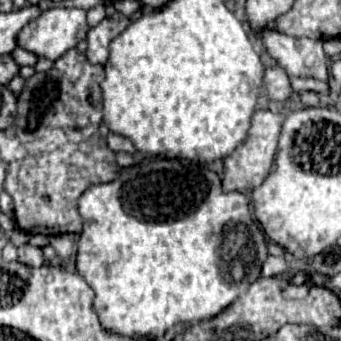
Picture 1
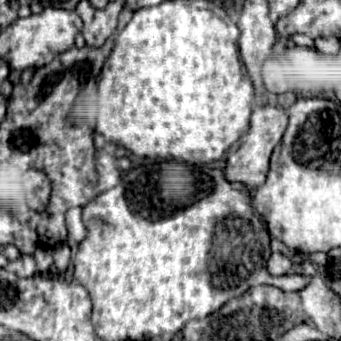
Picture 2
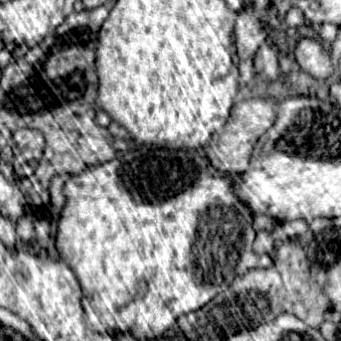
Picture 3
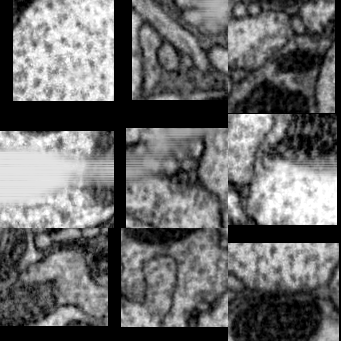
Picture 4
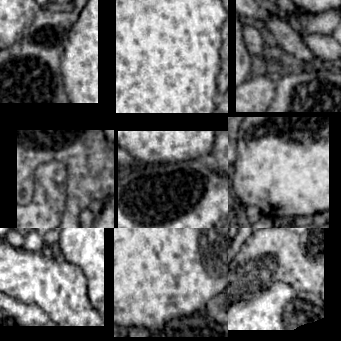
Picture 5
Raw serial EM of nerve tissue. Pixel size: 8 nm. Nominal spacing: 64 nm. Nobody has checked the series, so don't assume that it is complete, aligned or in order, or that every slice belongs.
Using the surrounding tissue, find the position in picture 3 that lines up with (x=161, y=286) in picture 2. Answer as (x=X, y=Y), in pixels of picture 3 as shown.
(x=151, y=276)

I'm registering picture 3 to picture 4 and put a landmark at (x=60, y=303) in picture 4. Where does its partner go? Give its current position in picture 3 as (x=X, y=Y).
(x=277, y=312)

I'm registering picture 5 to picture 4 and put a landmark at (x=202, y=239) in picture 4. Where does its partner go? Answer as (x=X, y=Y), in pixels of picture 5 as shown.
(x=88, y=142)

